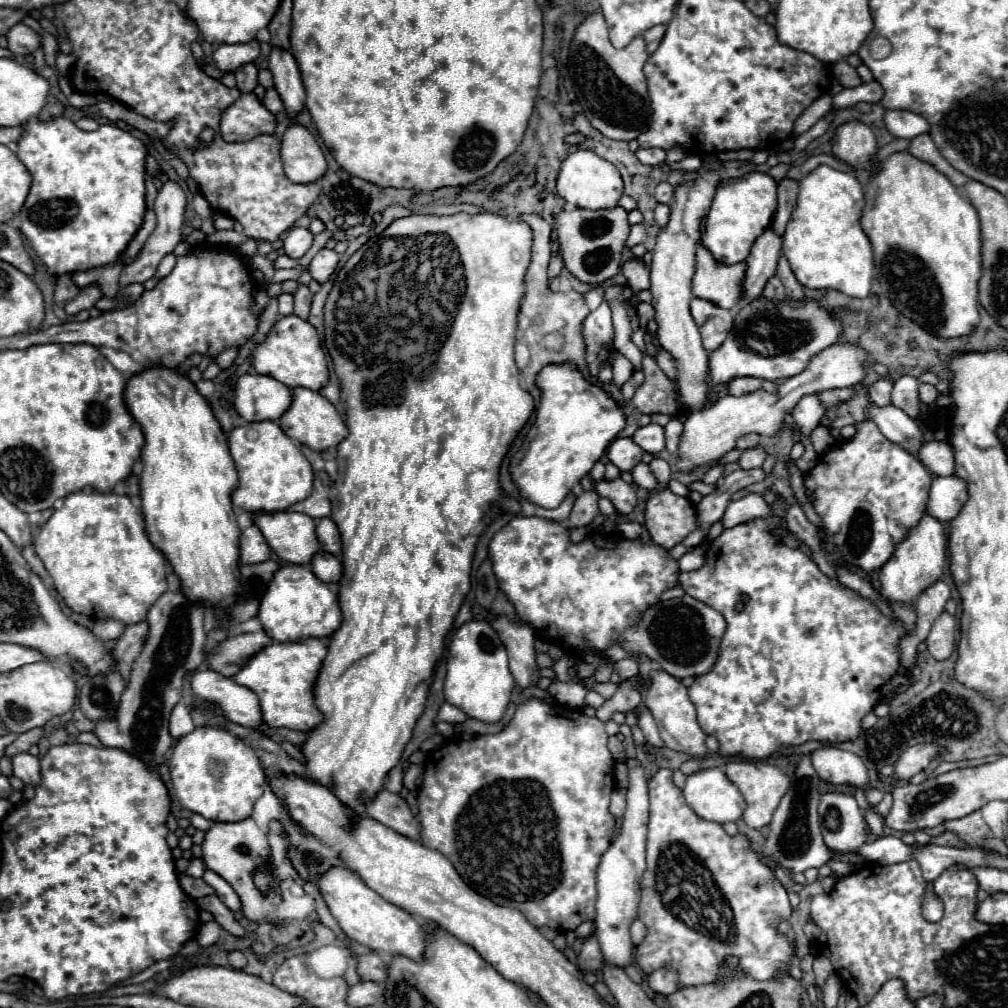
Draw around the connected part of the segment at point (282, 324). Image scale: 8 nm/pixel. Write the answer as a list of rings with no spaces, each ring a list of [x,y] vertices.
[[[295,314],[283,316],[279,322],[275,322],[267,338],[253,352],[253,368],[257,374],[271,376],[289,388],[303,386],[309,390],[321,390],[329,380],[327,360],[321,350],[321,340],[317,330],[307,320]]]

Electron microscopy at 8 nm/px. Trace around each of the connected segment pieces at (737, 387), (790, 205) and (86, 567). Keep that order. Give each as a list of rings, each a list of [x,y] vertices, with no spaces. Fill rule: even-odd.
[[[735,378],[729,382],[729,392],[733,396],[743,396],[745,392],[757,392],[757,388],[761,388],[759,378]]]
[[[783,178],[779,182],[779,208],[777,208],[777,214],[773,218],[773,232],[777,236],[783,236],[785,234],[785,226],[789,222],[789,216],[797,204],[797,182],[795,180],[789,180],[789,178]]]
[[[75,492],[69,494],[63,502],[63,508],[55,510],[53,516],[41,526],[39,536],[35,538],[35,552],[41,556],[41,562],[45,564],[49,576],[53,578],[55,590],[65,600],[65,604],[73,612],[87,614],[95,620],[119,620],[123,624],[137,624],[147,616],[149,606],[165,592],[165,556],[161,550],[157,550],[147,532],[145,532],[145,520],[141,516],[141,510],[131,502],[127,496],[119,496],[115,492]]]

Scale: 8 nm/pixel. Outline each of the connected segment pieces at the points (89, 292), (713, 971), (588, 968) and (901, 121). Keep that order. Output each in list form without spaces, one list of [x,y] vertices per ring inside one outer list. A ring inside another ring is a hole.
[[[85,286],[85,288],[81,288],[79,294],[71,300],[71,304],[65,304],[65,306],[63,306],[63,310],[65,310],[67,314],[77,314],[77,312],[81,312],[81,310],[89,310],[89,308],[95,306],[95,302],[97,302],[101,296],[103,296],[103,294],[101,294],[101,288],[97,288],[97,286]]]
[[[661,768],[649,782],[649,830],[647,830],[647,870],[641,880],[639,918],[647,926],[645,940],[635,948],[635,962],[645,974],[659,968],[671,968],[679,974],[679,988],[721,982],[723,978],[741,974],[753,980],[773,980],[787,970],[795,954],[795,944],[785,940],[777,930],[781,920],[791,918],[787,890],[775,872],[761,862],[761,854],[751,848],[743,834],[729,836],[721,824],[701,820],[685,802],[683,792],[671,780],[673,772]],[[735,956],[737,966],[727,966],[727,958]]]
[[[595,936],[587,938],[583,942],[581,952],[577,954],[577,966],[581,972],[599,972],[603,966],[603,954],[599,950],[599,944],[595,940]]]
[[[885,110],[883,122],[895,138],[905,140],[911,140],[929,130],[929,122],[923,116],[917,116],[915,112],[909,110]]]

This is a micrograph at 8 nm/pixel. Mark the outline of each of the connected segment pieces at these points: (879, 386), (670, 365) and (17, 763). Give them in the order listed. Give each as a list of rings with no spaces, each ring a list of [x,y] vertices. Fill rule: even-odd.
[[[879,378],[875,384],[869,386],[869,398],[877,404],[877,406],[885,406],[889,404],[889,394],[891,394],[891,386],[893,380],[891,378]]]
[[[657,348],[655,360],[657,360],[659,368],[661,368],[669,378],[675,378],[675,362],[673,362],[673,358],[671,358],[669,352],[665,352],[663,348]]]
[[[23,752],[23,754],[15,754],[11,758],[11,762],[13,762],[13,774],[17,778],[21,778],[25,784],[31,784],[31,786],[39,784],[41,776],[39,776],[39,758],[37,756]]]

